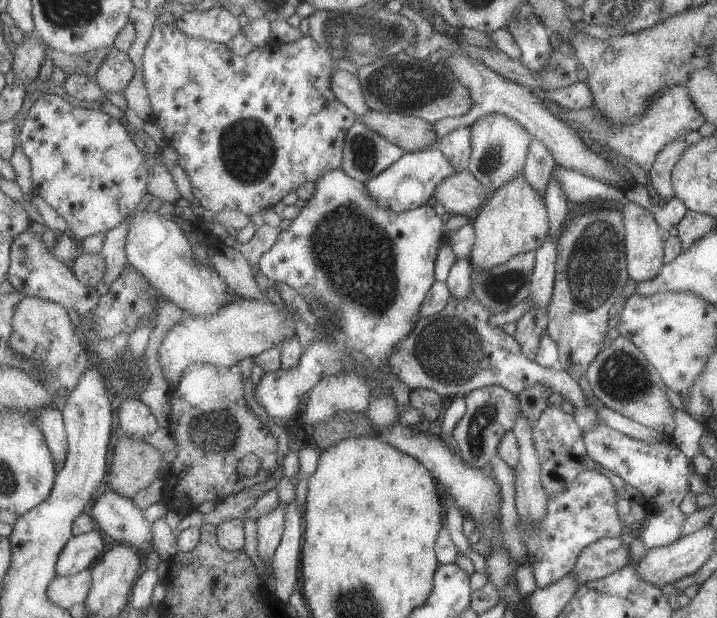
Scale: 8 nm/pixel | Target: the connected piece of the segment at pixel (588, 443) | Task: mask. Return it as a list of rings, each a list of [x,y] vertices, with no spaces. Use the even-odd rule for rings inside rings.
[[[604,424],[595,425],[583,433],[583,439],[589,457],[620,476],[626,484],[637,488],[645,496],[649,508],[652,508],[647,520],[638,526],[639,540],[647,550],[665,547],[683,536],[681,530],[687,515],[680,511],[680,502],[690,492],[688,476],[695,472],[691,458],[672,442],[647,443]]]

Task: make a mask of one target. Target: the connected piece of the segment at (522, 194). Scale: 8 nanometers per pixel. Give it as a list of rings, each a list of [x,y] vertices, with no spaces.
[[[524,174],[516,175],[516,178],[499,191],[491,193],[474,224],[477,242],[473,246],[471,259],[478,271],[499,267],[518,253],[538,250],[546,242],[551,234],[551,225],[547,205],[543,199]]]

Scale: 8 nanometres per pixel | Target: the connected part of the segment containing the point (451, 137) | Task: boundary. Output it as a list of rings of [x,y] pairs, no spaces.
[[[460,127],[438,140],[437,148],[449,156],[457,174],[468,171],[473,159],[473,127]]]

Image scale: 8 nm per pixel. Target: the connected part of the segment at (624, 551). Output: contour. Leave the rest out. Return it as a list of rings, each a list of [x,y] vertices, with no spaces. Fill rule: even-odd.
[[[604,537],[589,544],[578,557],[572,570],[579,586],[611,575],[628,565],[631,551],[625,537]]]

